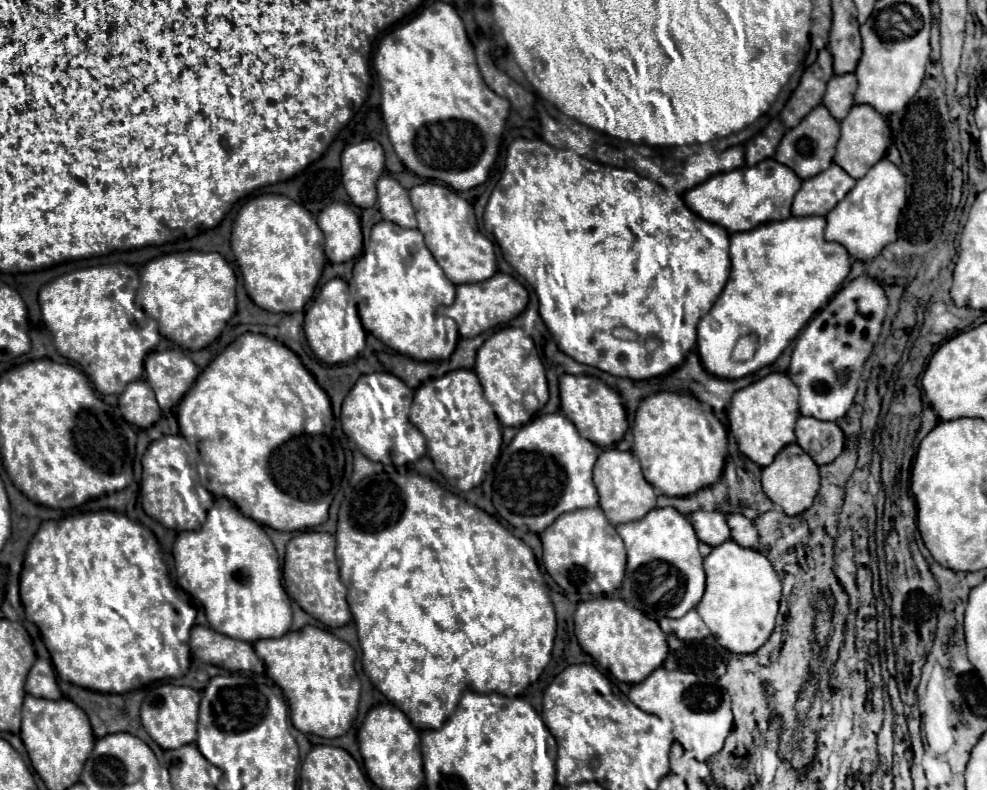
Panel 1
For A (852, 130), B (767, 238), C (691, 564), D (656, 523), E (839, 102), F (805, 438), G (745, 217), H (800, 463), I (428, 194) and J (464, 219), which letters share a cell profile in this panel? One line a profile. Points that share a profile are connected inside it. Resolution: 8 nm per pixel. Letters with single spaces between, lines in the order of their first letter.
A
B
C D
E
F
G
H
I J

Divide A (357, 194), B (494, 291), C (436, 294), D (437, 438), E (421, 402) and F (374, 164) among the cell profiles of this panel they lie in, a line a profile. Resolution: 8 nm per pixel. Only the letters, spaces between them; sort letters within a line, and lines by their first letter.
A F
B
C
D E

